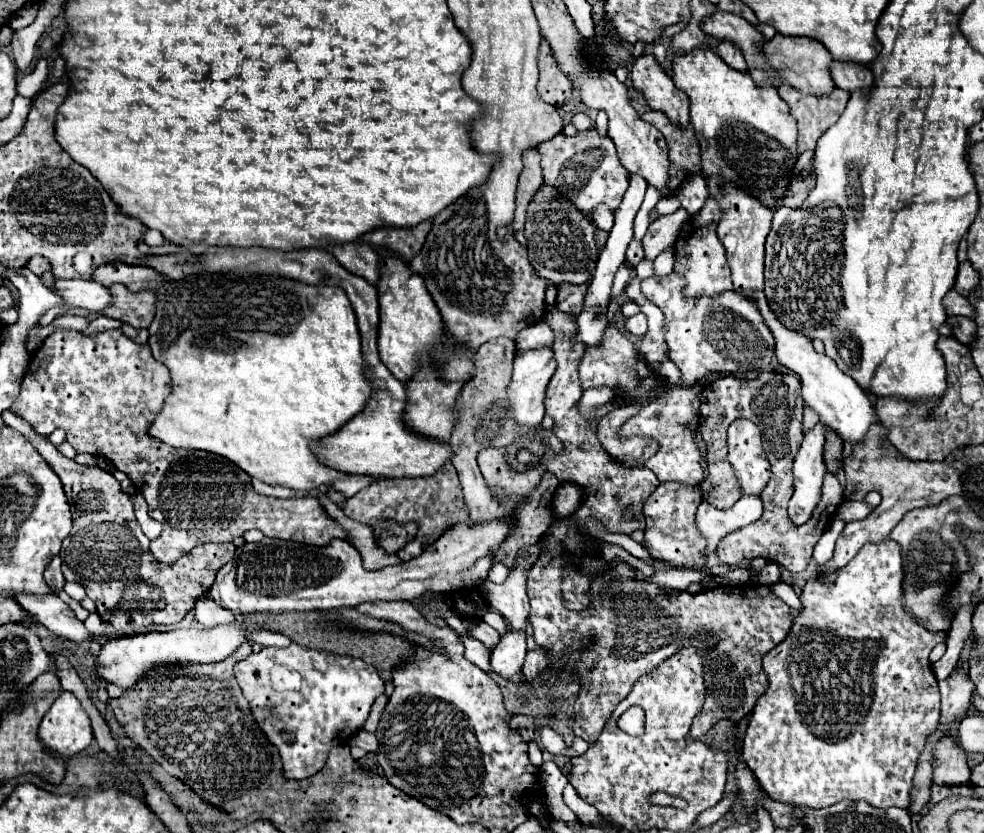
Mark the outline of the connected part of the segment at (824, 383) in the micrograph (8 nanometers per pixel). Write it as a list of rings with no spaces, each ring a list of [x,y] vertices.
[[[760,293],[760,297],[756,297],[756,301],[752,301],[752,303],[758,305],[760,315],[764,317],[764,323],[768,325],[768,329],[774,335],[774,343],[776,343],[774,345],[774,355],[776,355],[778,363],[782,363],[784,367],[792,369],[800,377],[802,397],[804,397],[806,405],[810,405],[814,411],[818,411],[820,413],[820,421],[826,427],[834,429],[842,437],[844,443],[848,443],[848,441],[852,441],[852,445],[858,443],[860,437],[866,435],[868,427],[878,421],[870,397],[866,397],[866,393],[856,385],[856,381],[852,381],[852,377],[842,373],[828,355],[816,353],[814,347],[812,347],[812,339],[810,337],[806,337],[804,333],[798,333],[798,331],[792,331],[792,329],[784,327],[778,321],[778,317],[772,313],[772,309],[768,307],[768,301],[766,301],[764,293]]]

